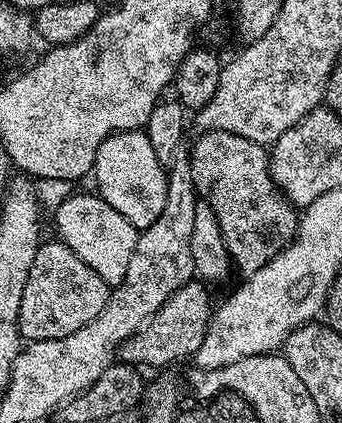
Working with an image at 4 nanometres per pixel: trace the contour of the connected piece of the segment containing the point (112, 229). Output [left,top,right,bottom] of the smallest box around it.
[54,192,138,287]

